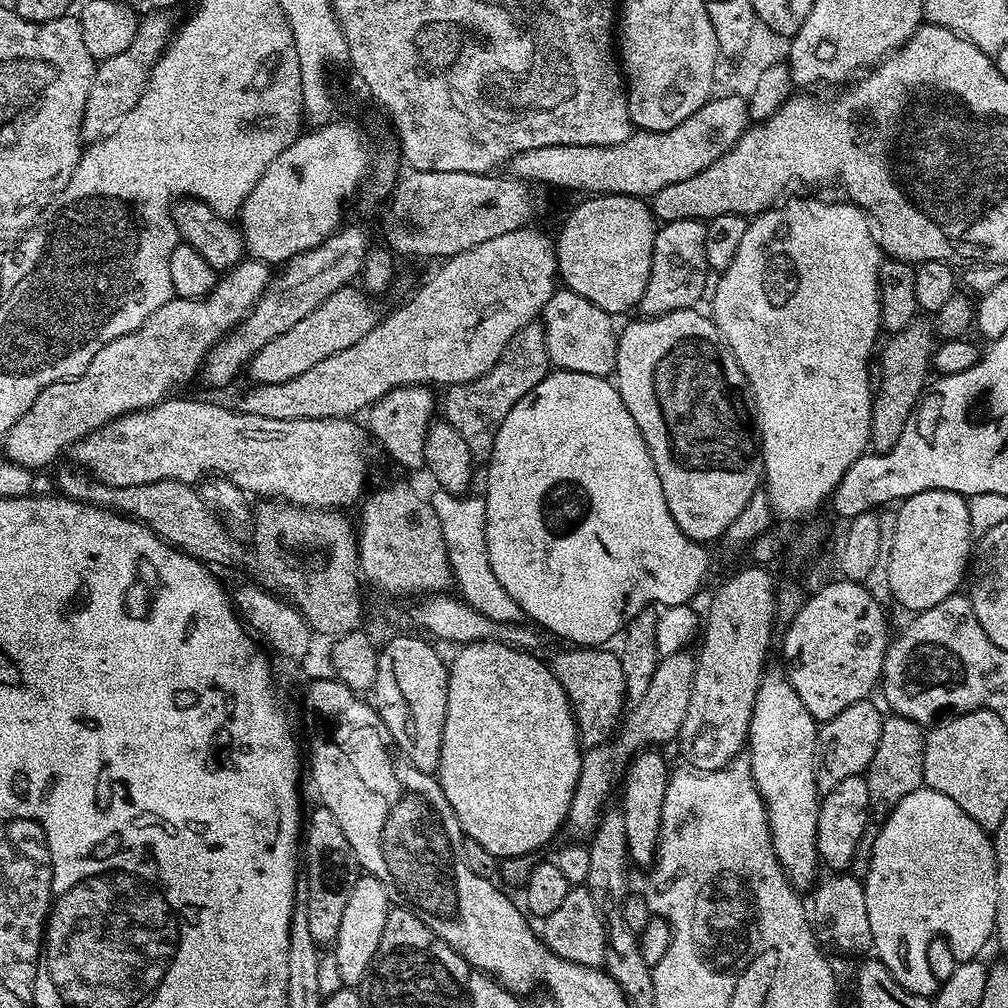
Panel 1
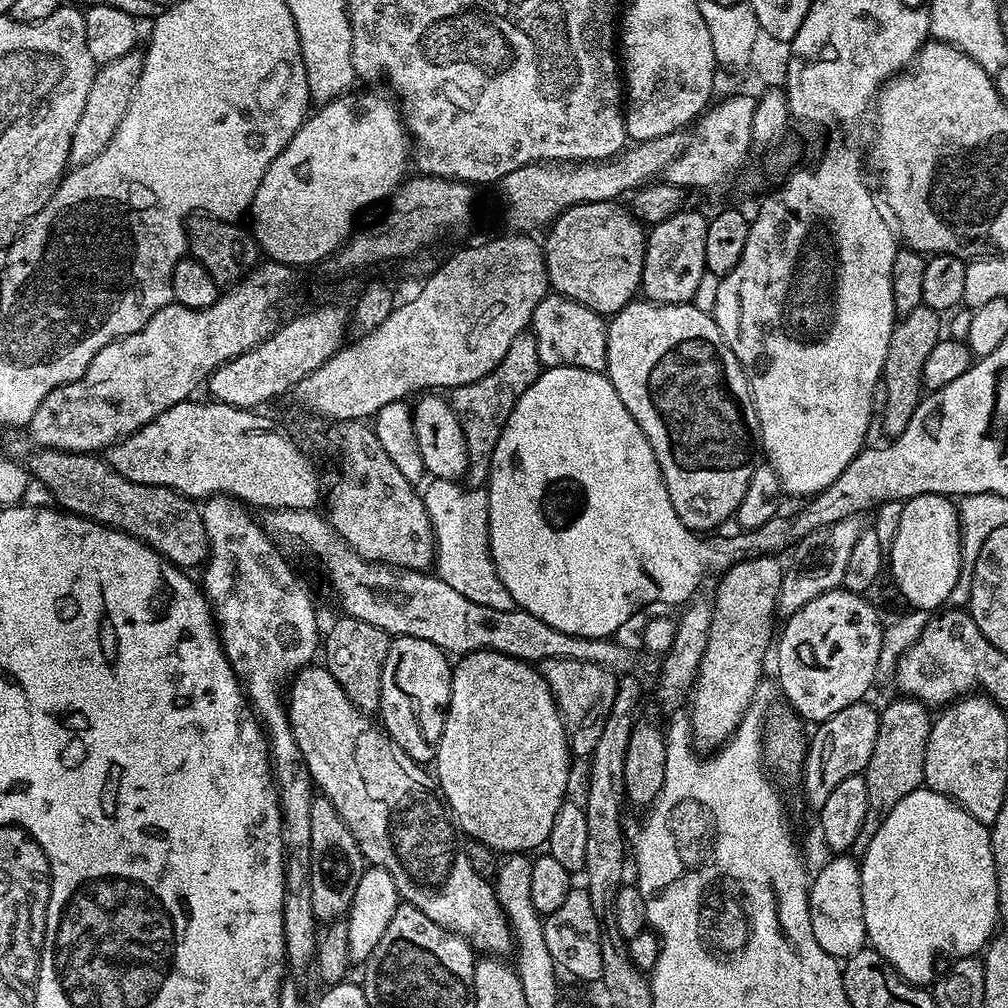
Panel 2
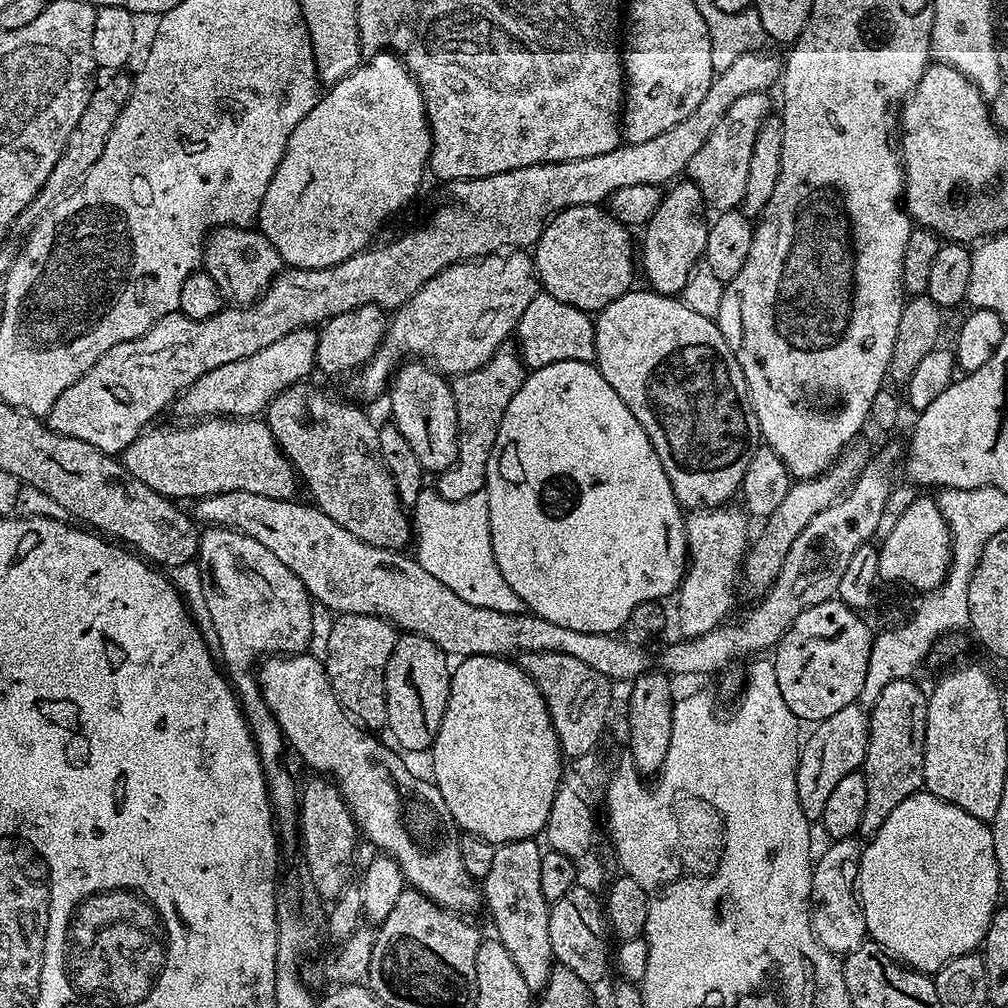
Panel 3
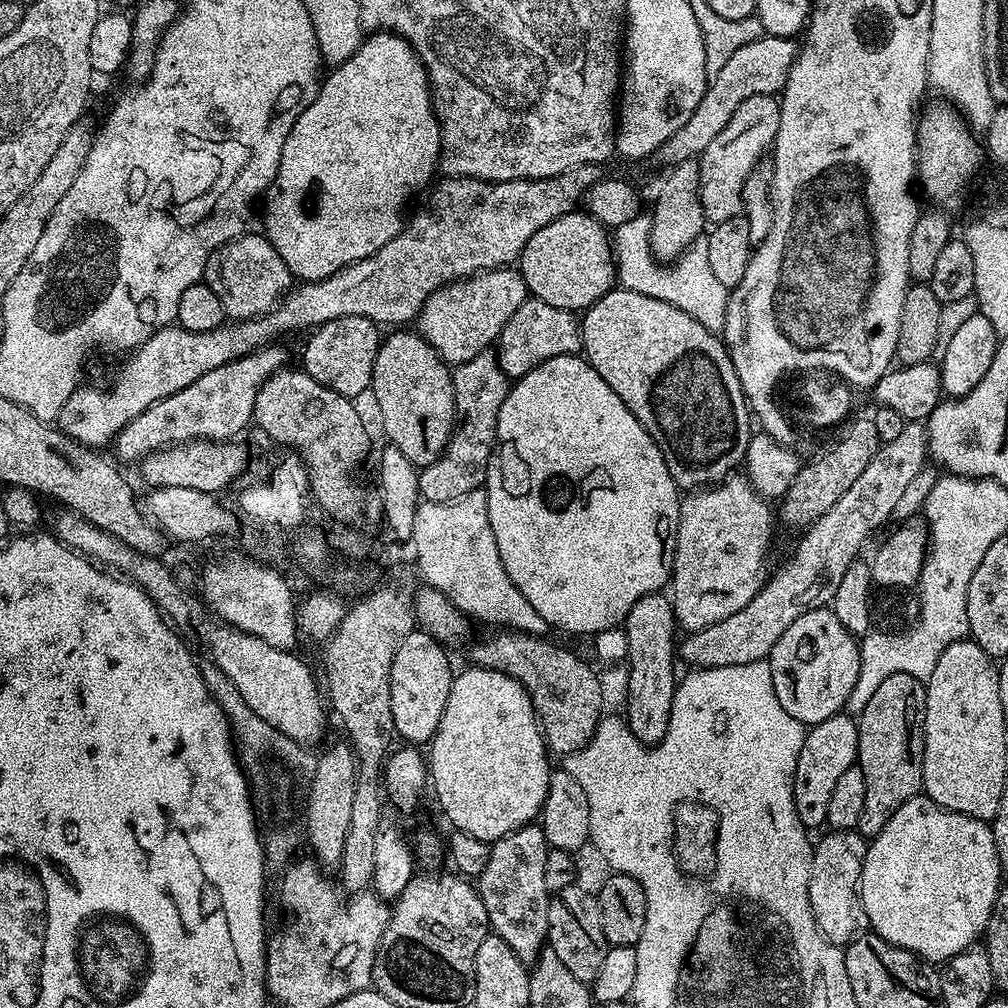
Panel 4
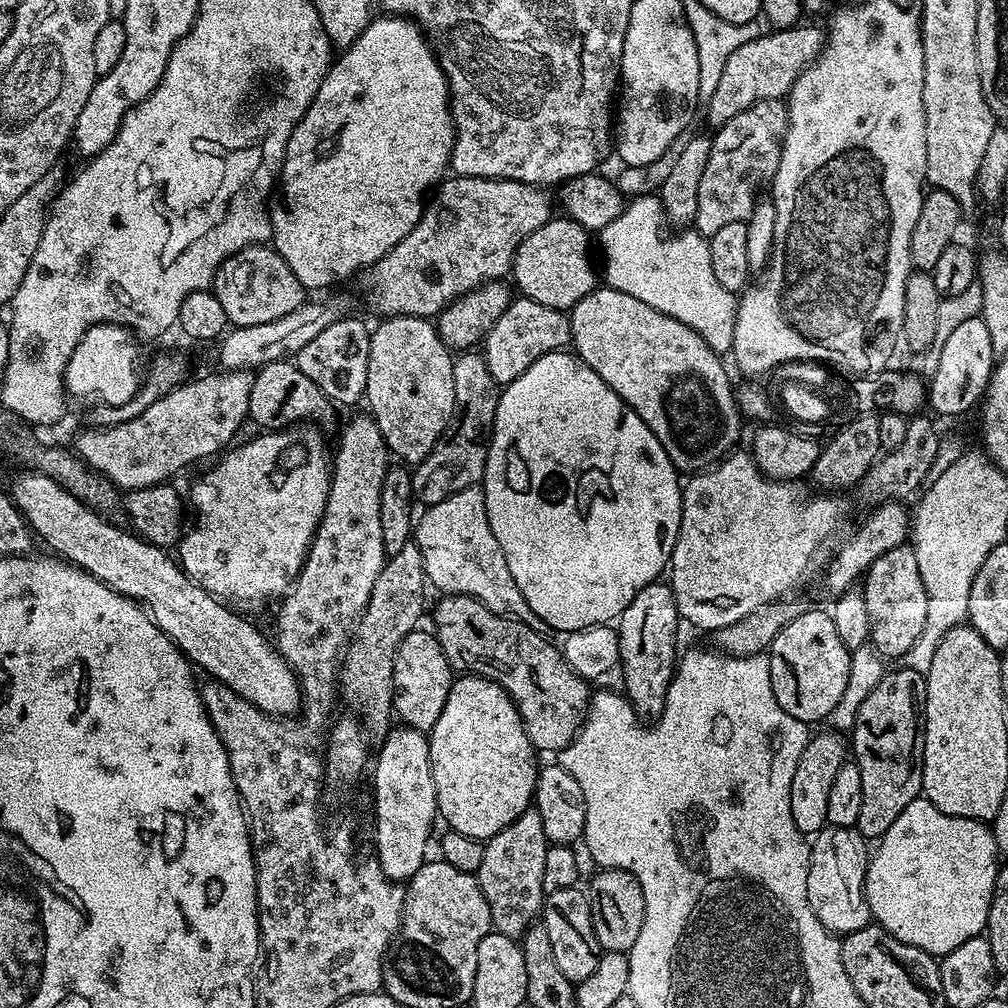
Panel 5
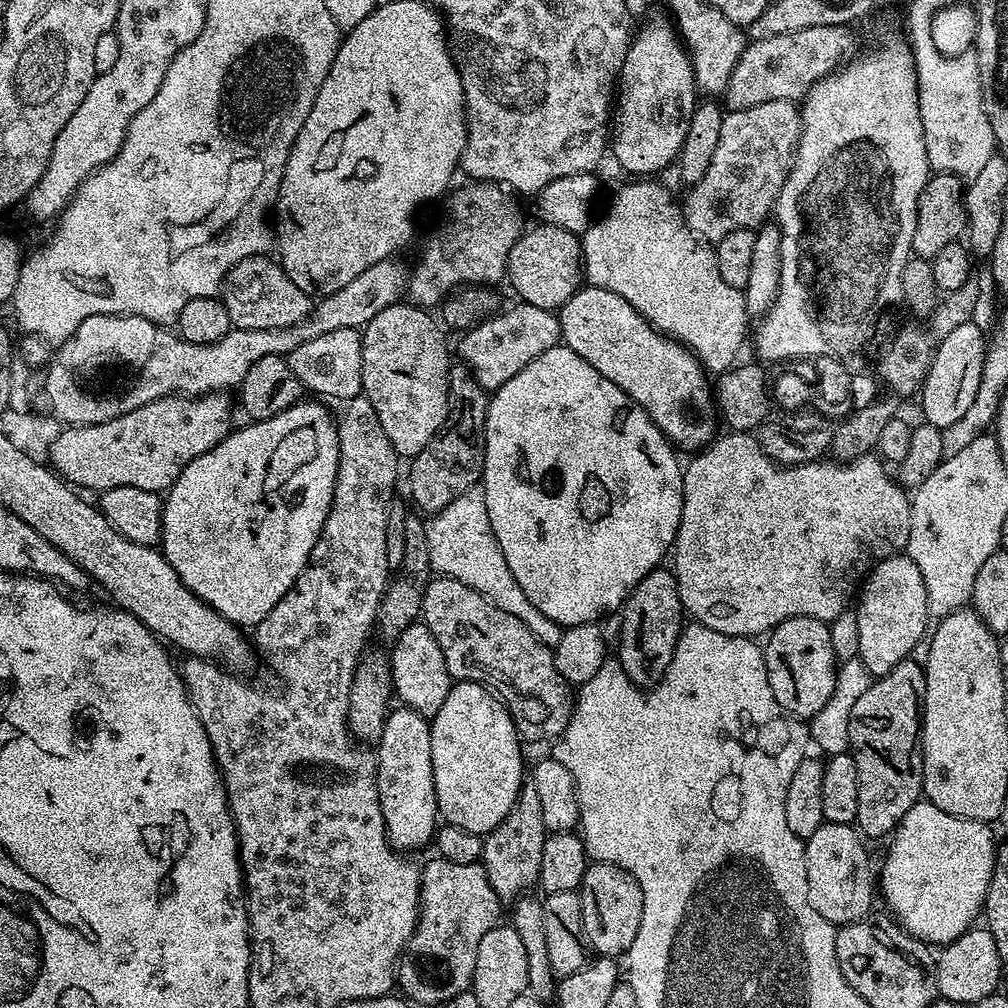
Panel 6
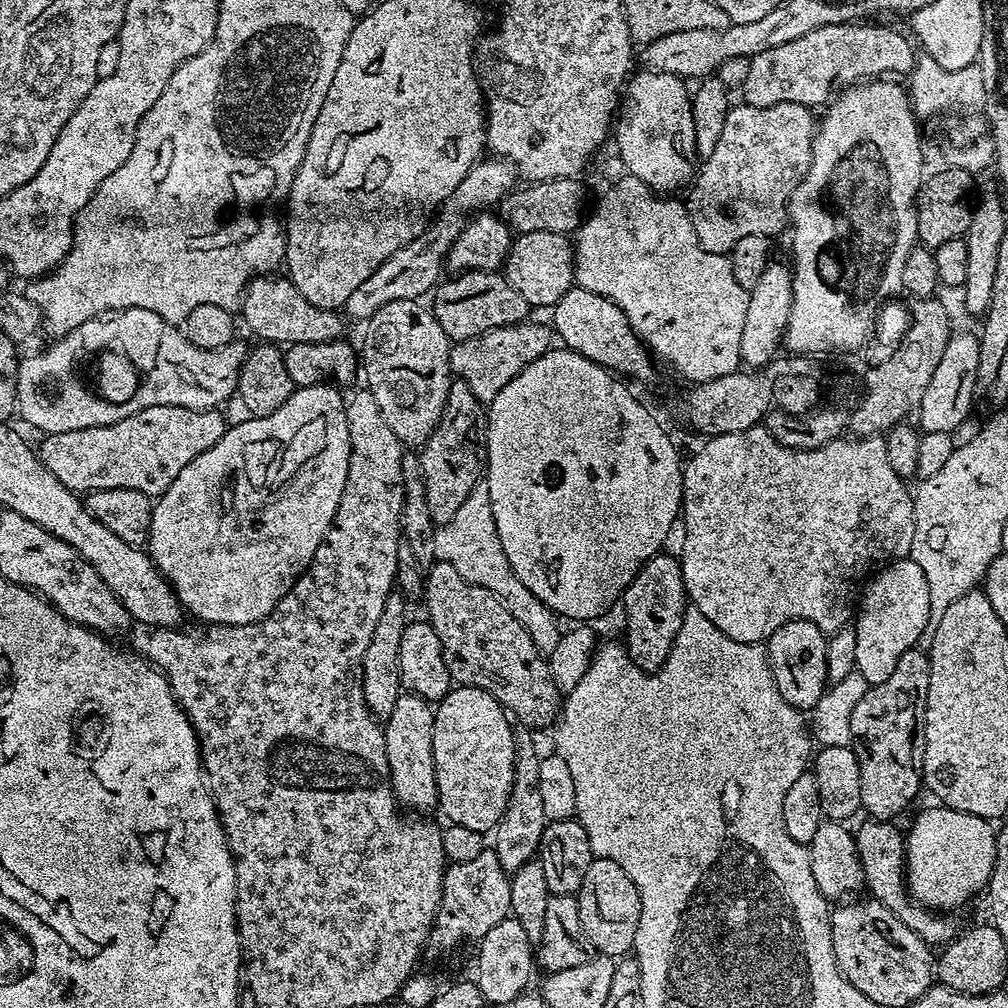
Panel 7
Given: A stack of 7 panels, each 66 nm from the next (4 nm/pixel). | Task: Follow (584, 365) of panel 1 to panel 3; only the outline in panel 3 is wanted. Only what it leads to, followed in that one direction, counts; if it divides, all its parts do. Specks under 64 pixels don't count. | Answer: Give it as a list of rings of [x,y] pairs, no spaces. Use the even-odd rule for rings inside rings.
[[[537,291],[534,302],[526,306],[522,318],[516,324],[515,339],[520,339],[518,351],[520,359],[529,369],[550,366],[554,362],[586,362],[593,363],[596,359],[596,325],[593,317],[587,312],[578,310],[566,302],[558,302],[558,298],[551,296],[549,292]]]

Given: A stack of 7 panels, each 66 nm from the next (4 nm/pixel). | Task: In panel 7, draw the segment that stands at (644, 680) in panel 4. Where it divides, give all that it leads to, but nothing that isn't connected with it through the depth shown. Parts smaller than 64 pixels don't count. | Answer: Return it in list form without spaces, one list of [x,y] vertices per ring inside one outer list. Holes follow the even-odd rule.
[[[657,554],[648,559],[638,570],[638,574],[630,582],[630,586],[624,591],[622,608],[624,604],[624,632],[628,635],[626,647],[634,666],[638,666],[643,672],[657,672],[666,662],[670,650],[674,646],[674,638],[678,630],[682,630],[684,621],[684,609],[689,607],[690,601],[684,589],[684,579],[680,569],[680,561],[675,555],[664,556]]]

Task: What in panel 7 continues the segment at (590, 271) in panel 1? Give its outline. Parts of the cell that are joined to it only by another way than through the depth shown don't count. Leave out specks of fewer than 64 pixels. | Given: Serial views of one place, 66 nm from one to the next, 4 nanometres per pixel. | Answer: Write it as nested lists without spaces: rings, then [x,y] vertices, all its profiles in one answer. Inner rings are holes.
[[[549,232],[519,234],[512,241],[512,249],[504,259],[502,272],[508,277],[510,286],[514,286],[514,290],[526,298],[529,306],[533,309],[551,309],[562,298],[562,294],[574,286],[576,258],[573,241],[568,236]]]

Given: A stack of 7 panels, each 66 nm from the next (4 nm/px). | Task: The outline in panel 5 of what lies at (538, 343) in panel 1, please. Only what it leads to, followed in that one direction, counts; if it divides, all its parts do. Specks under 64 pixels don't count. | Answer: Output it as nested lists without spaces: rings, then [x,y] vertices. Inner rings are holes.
[[[461,351],[452,365],[456,415],[431,454],[421,464],[415,465],[412,472],[412,495],[424,506],[442,502],[442,498],[450,498],[450,494],[458,494],[458,490],[477,487],[483,481],[489,436],[502,391],[479,351]]]

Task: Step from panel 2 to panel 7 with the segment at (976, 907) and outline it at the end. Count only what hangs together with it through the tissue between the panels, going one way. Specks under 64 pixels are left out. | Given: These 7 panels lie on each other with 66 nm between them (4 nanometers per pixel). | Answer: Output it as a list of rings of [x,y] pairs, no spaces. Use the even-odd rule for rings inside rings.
[[[935,806],[920,812],[906,828],[904,870],[908,895],[917,904],[937,913],[960,908],[976,891],[987,889],[994,870],[997,829],[974,814]]]

